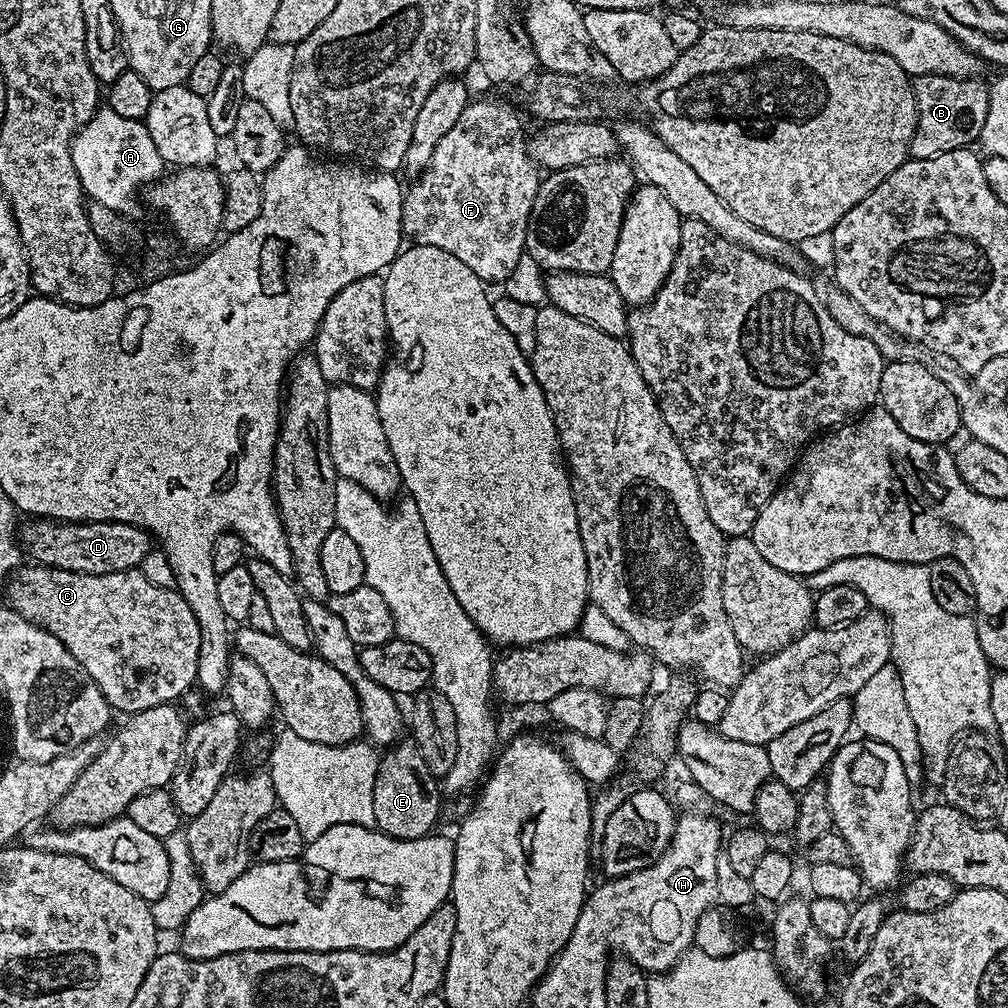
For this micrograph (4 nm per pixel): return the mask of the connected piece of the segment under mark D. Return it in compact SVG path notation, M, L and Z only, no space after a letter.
M36 518L24 529L18 532L18 540L23 551L33 557L33 561L47 564L49 568L61 568L71 572L86 572L88 574L110 574L121 572L127 568L140 568L148 552L153 551L154 540L143 528L133 524L123 524L113 520L85 520L83 522L69 522L67 520L49 520L47 518Z

